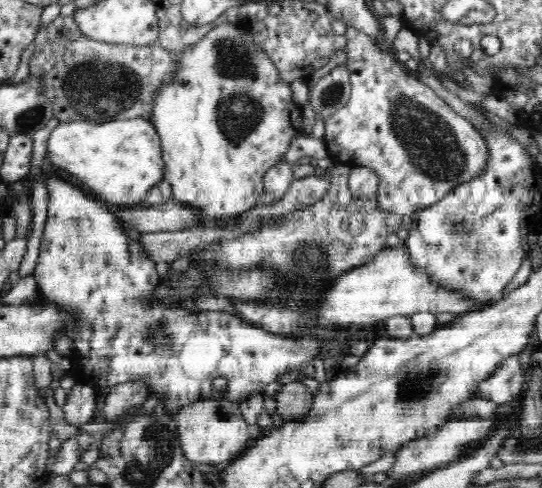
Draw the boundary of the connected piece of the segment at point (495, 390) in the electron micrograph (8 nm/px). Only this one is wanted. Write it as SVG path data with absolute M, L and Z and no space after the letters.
M509 356L494 373L476 386L475 398L486 398L495 404L515 399L523 390L523 372L519 356Z

